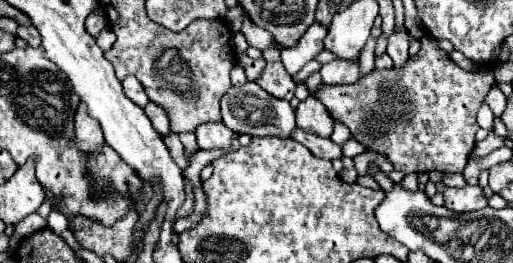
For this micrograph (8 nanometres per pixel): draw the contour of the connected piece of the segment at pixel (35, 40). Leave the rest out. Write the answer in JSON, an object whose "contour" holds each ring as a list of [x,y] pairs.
{"contour":[[[18,25],[18,27],[20,27],[16,31],[18,37],[28,41],[28,45],[32,45],[32,47],[40,47],[40,37],[38,37],[38,31],[34,27],[22,27],[22,25]]]}

